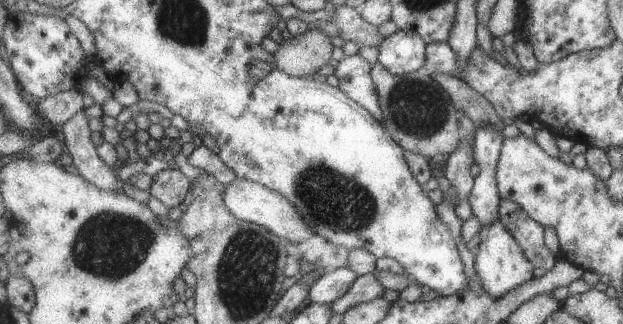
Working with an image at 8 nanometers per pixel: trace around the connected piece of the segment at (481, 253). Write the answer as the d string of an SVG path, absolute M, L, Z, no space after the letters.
M500 218L486 227L482 226L479 236L480 243L478 244L478 253L475 255L475 270L481 279L483 288L489 291L495 298L501 298L510 294L511 291L514 291L514 288L519 288L523 283L530 282L534 278L534 264L526 257L526 253L521 248L519 241L511 234L511 231Z

